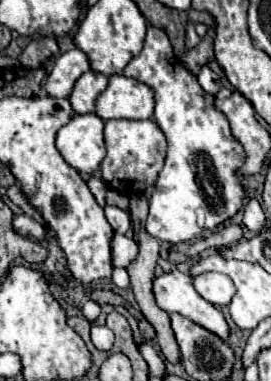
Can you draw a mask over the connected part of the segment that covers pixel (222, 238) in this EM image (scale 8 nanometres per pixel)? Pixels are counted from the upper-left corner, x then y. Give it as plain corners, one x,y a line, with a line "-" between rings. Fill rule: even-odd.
227,225
225,229
205,237
205,239
199,239
195,243
191,243
191,247
187,249
189,253
195,255
195,259
207,251
207,249
217,249
217,247
227,247
227,245
233,245
243,237
243,229
239,225

